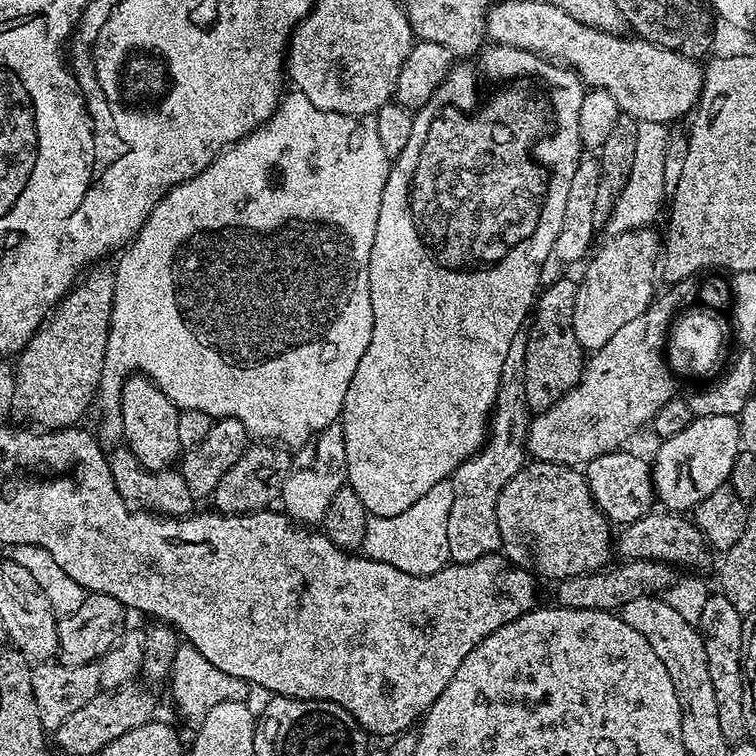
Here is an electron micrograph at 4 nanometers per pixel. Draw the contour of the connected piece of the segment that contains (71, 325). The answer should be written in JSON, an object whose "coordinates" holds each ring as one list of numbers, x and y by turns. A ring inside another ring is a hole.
{"coordinates":[[92,271,87,273,88,280,87,276,81,279,60,299,58,307,41,324,32,341,18,353,14,364,15,390,12,411,16,416,26,419,23,421,44,430,75,427,90,402,95,401,99,391,116,277,111,271,90,272]]}

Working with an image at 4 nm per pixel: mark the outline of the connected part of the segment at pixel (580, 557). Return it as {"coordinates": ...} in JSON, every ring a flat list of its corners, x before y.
{"coordinates":[[550,462,525,463,524,468,506,482,502,494,498,494,498,534,503,555,515,567,525,568,537,578,559,582,587,572,597,572,609,563,608,555,614,552,614,536,608,533,610,521,600,512,600,507,588,489,583,471,567,464]]}

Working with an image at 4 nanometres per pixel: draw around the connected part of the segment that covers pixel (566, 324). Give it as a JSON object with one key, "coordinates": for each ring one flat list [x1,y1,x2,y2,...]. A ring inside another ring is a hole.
{"coordinates":[[556,280,536,297,530,316,528,345,524,363,524,393,533,413,545,412,563,398,580,381,586,363,586,350,574,334,574,306,578,284,573,280]]}

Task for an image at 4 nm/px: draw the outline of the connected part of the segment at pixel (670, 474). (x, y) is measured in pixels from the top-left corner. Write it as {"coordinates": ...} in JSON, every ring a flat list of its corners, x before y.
{"coordinates":[[697,416,686,430,669,440,660,440,658,446,656,460,651,461,656,499,665,509,684,514,729,483,735,458,742,451,740,421,735,416]]}

